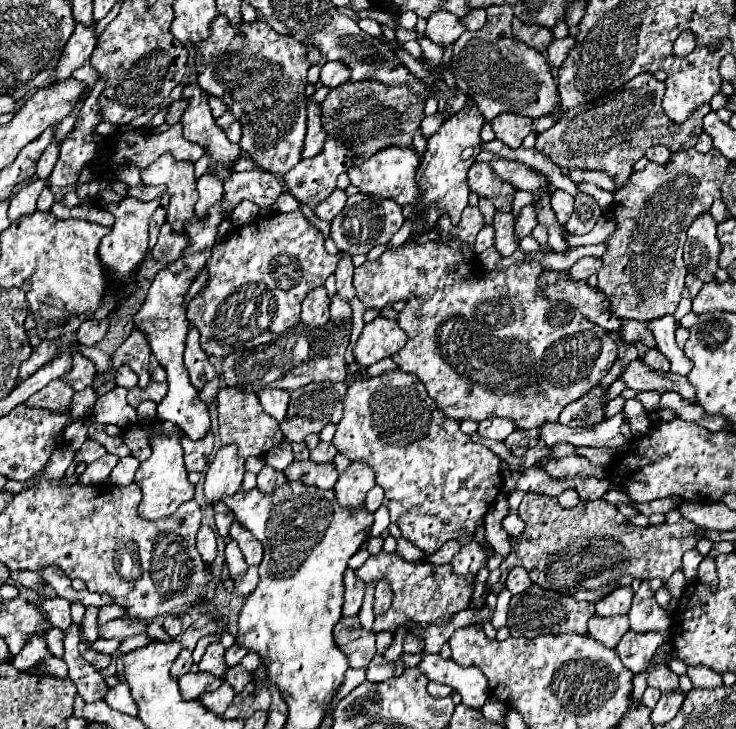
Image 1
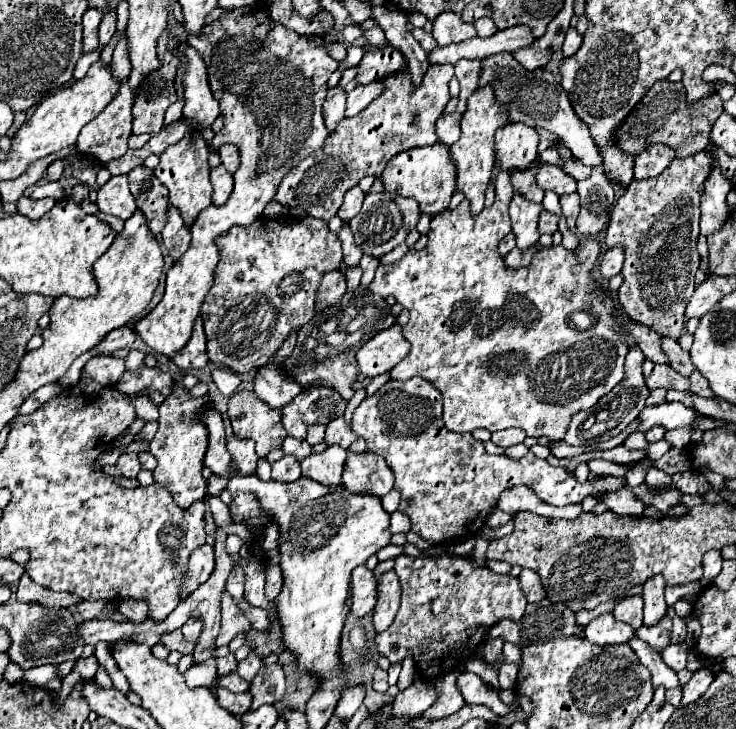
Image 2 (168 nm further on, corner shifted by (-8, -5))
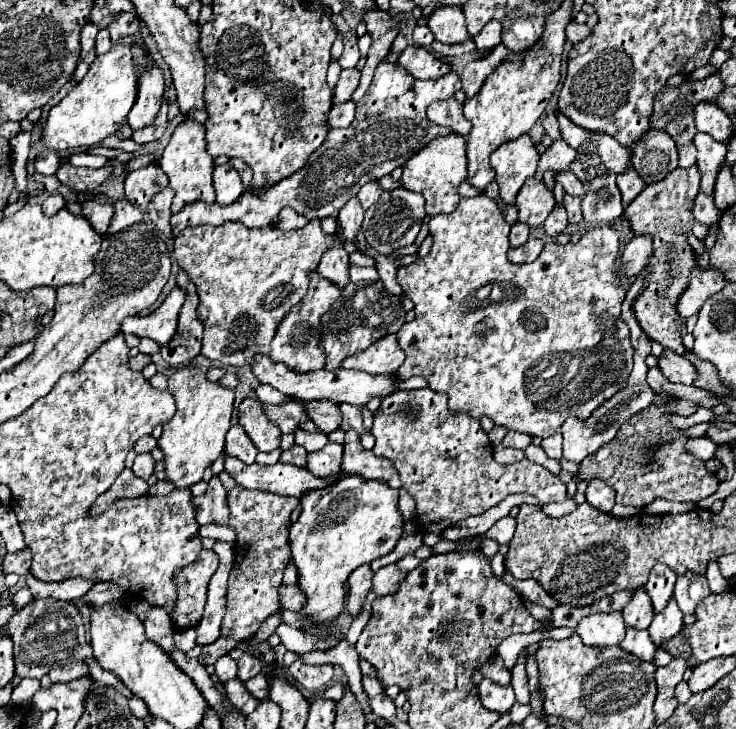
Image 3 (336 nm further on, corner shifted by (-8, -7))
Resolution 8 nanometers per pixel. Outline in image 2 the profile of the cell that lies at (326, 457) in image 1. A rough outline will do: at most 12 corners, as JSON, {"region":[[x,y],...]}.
{"region":[[342,417],[326,427],[328,447],[340,445],[348,449],[358,437]]}

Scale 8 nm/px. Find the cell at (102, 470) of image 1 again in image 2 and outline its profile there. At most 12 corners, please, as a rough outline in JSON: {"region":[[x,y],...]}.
{"region":[[122,453],[116,461],[124,477],[134,479],[142,467],[136,453]]}

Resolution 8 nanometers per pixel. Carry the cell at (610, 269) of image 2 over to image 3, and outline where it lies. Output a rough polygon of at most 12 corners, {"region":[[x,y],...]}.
{"region":[[636,235],[622,251],[622,273],[636,277],[654,251],[650,235]]}

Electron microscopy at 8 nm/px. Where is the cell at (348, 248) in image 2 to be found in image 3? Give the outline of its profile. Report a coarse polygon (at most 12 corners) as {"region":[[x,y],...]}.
{"region":[[356,197],[340,209],[342,239],[354,241],[364,209]]}

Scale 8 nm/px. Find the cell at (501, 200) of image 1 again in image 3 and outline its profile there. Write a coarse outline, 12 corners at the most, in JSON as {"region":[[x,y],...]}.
{"region":[[556,139],[540,157],[536,177],[546,169],[568,171],[576,151]]}

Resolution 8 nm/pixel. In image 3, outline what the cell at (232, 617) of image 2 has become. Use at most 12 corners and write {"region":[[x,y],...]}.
{"region":[[228,491],[236,561],[224,637],[250,639],[278,611],[300,501]]}

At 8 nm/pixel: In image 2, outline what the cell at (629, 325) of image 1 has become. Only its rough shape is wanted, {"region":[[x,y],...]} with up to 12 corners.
{"region":[[662,337],[662,349],[668,365],[684,377],[694,371],[690,355]]}

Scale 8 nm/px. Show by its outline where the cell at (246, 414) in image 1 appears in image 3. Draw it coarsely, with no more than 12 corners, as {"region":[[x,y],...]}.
{"region":[[258,399],[242,401],[238,423],[258,451],[280,445],[280,431]]}

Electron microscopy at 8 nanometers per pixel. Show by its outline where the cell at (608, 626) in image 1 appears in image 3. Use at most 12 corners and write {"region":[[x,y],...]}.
{"region":[[622,613],[590,615],[576,625],[584,645],[608,647],[624,639]]}

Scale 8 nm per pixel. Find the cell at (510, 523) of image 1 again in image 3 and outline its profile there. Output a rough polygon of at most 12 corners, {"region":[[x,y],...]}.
{"region":[[504,517],[486,533],[500,545],[510,543],[516,519]]}

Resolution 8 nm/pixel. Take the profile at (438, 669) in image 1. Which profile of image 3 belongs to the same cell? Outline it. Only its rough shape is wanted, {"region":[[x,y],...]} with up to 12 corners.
{"region":[[492,679],[478,685],[480,699],[490,711],[506,713],[514,705],[512,685]]}

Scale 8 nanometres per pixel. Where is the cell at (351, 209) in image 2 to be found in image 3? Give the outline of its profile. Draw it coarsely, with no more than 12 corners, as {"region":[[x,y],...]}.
{"region":[[380,181],[366,183],[358,191],[364,209],[376,203],[382,195]]}

